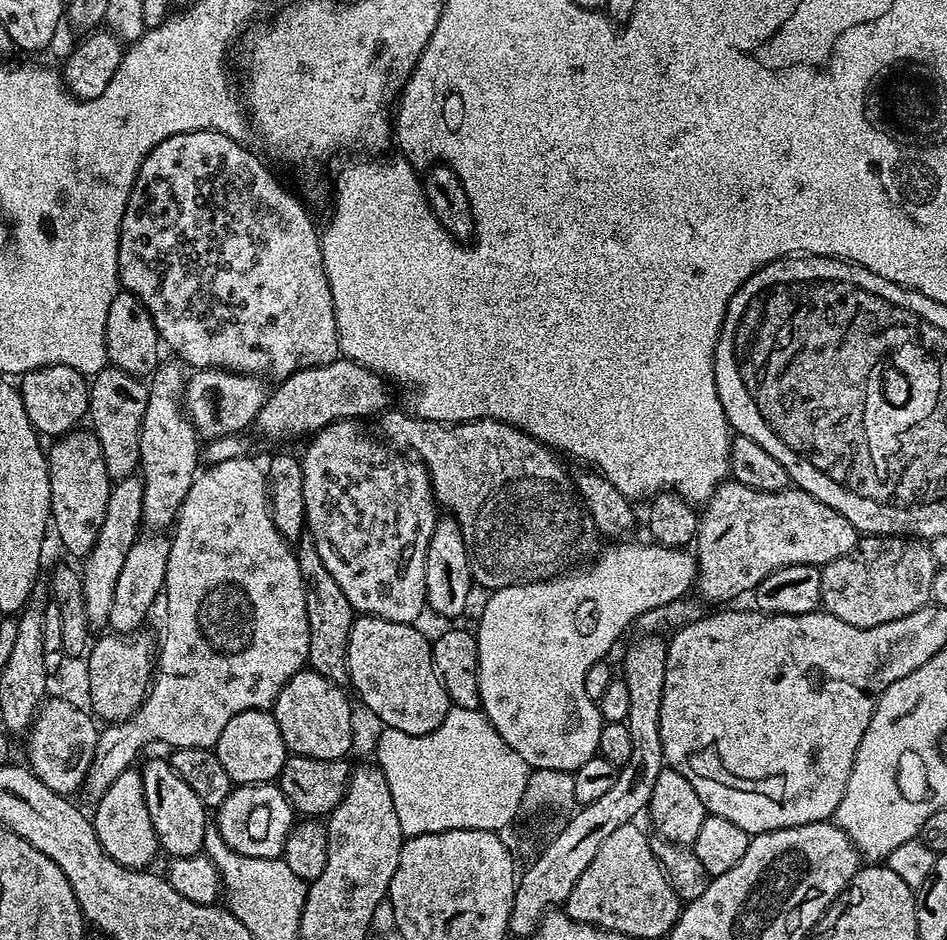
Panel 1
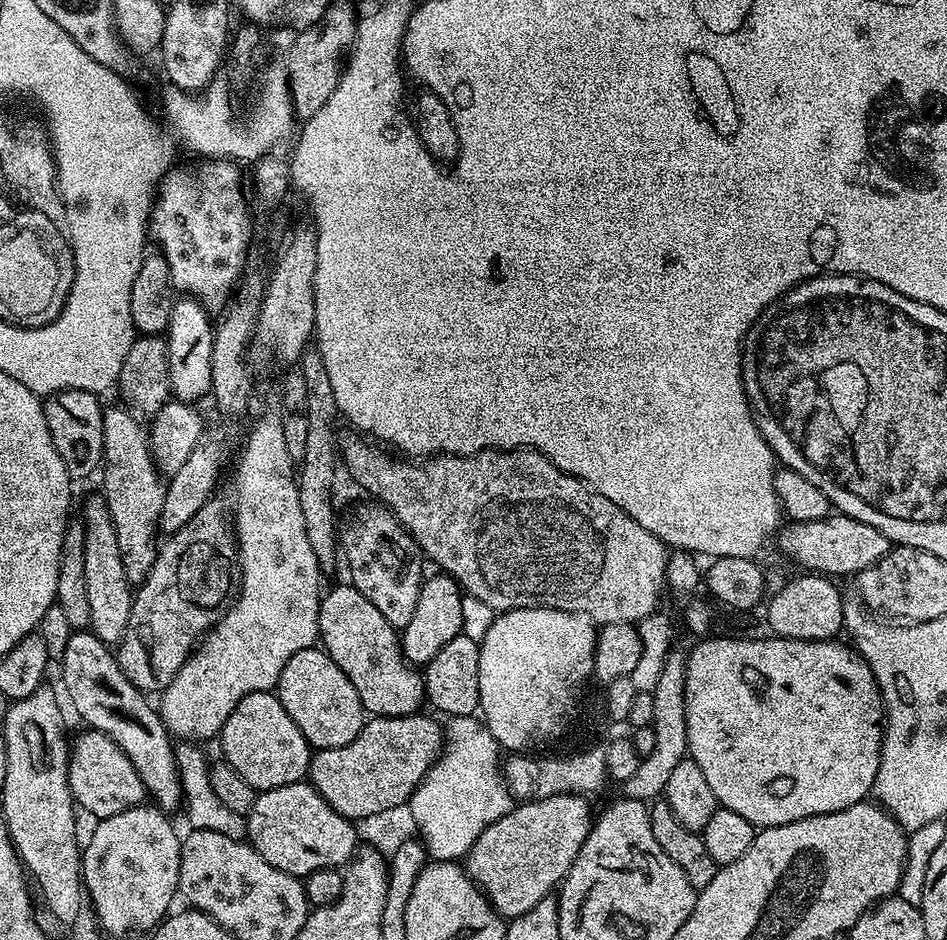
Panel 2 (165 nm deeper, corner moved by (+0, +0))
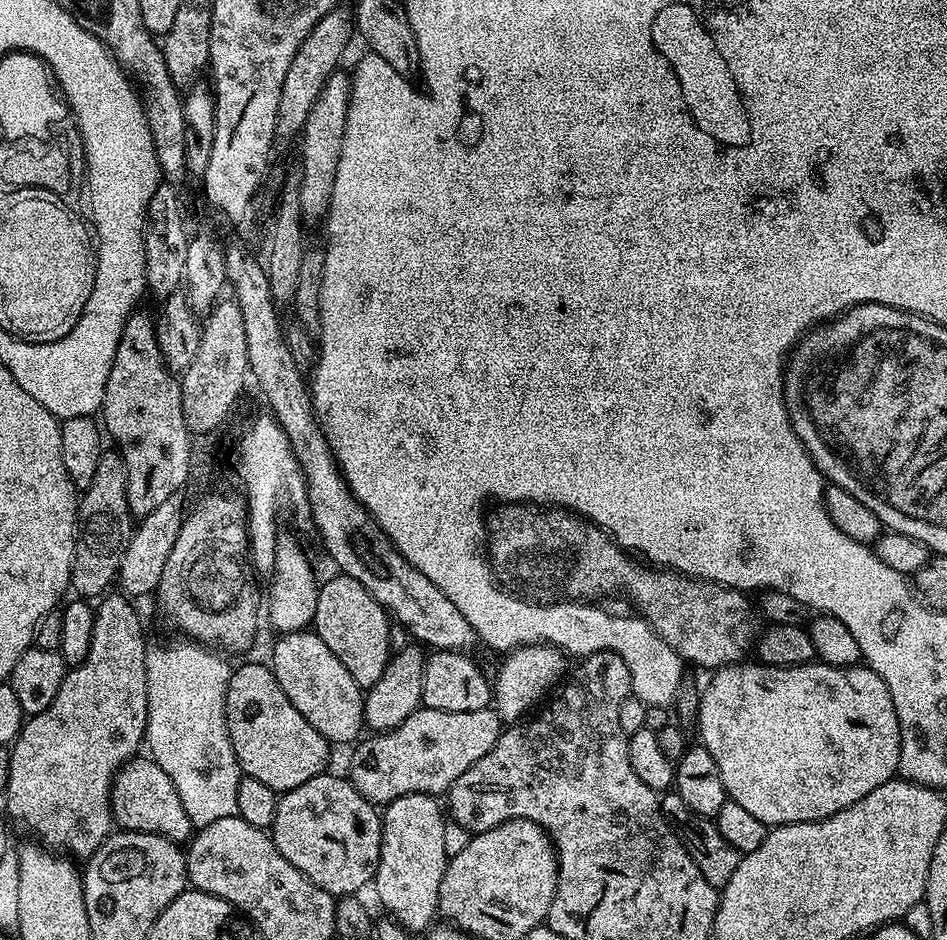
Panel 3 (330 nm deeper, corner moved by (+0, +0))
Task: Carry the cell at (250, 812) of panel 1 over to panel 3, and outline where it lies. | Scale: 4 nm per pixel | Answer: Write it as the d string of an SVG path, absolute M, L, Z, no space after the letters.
M328 775L310 778L310 782L302 782L302 786L291 788L277 799L270 835L274 846L278 846L278 854L282 854L290 866L297 868L306 879L329 892L332 897L339 898L359 893L363 884L373 883L380 857L382 816L377 805L358 794L351 780L343 775Z

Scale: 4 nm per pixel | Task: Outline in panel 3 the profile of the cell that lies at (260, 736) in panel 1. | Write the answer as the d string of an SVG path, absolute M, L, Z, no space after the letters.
M244 664L241 668L233 667L226 686L226 722L228 737L234 746L236 760L240 763L240 771L250 778L258 778L258 782L266 782L278 794L283 794L302 786L302 782L310 782L310 778L321 775L328 764L330 745L298 710L294 710L294 702L286 698L282 686L278 686L278 678L274 678L271 667L264 664Z

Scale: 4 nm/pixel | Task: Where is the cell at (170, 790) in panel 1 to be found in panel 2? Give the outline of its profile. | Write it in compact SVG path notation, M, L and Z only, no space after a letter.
M74 630L66 650L58 657L64 692L72 708L85 720L89 729L104 732L130 758L151 803L165 814L181 807L184 795L180 785L180 768L176 765L174 740L159 711L148 705L149 697L126 678L116 660L116 653L90 630Z

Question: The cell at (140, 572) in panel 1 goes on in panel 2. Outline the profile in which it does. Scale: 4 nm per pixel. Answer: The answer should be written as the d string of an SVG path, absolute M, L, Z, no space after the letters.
M127 407L104 408L102 434L104 435L104 489L102 495L114 522L114 534L118 534L118 551L122 554L122 570L126 570L128 583L138 586L150 574L150 566L156 561L160 515L164 501L165 481L152 461L148 445L148 428L141 417Z

